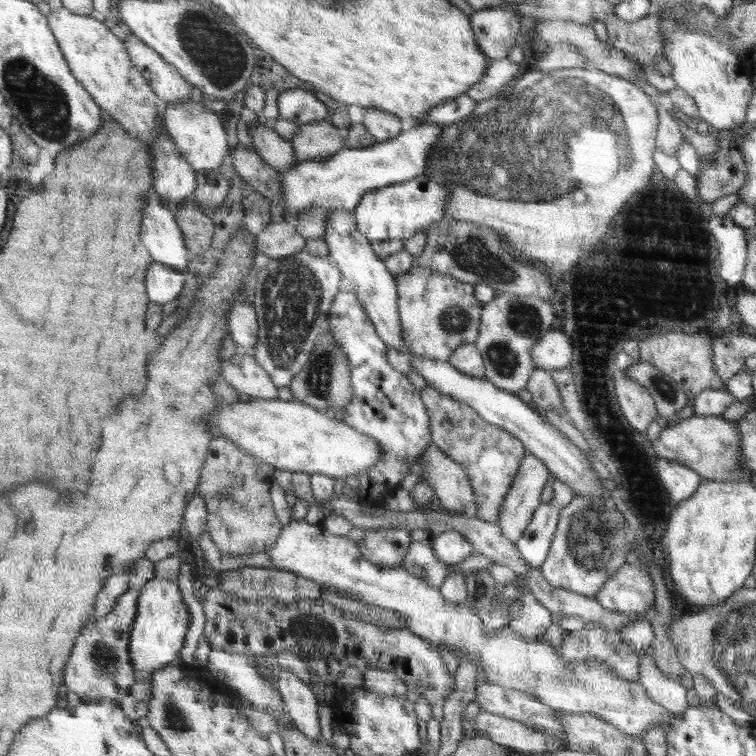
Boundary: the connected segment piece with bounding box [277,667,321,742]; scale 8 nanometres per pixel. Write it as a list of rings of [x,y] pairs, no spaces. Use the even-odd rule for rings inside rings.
[[[280,667],[278,687],[285,713],[291,722],[310,740],[320,738],[320,716],[318,715],[319,702],[310,686],[303,683],[296,674],[283,670]]]

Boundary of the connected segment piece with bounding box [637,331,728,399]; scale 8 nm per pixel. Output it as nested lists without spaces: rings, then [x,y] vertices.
[[[672,331],[654,334],[639,341],[640,363],[647,363],[664,372],[680,385],[686,397],[695,398],[706,389],[726,389],[726,382],[716,374],[713,365],[712,336],[696,336],[692,332]]]

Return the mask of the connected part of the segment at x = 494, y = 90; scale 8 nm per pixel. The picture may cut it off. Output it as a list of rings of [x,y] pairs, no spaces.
[[[492,59],[483,79],[474,84],[467,95],[477,102],[490,100],[490,98],[498,96],[511,81],[521,76],[521,72],[518,63],[514,63],[510,59]]]

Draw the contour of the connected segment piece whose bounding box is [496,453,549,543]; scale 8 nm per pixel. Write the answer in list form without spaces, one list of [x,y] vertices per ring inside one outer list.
[[[525,454],[511,487],[504,497],[496,523],[510,542],[516,542],[541,505],[541,493],[547,484],[549,470],[533,454]]]

